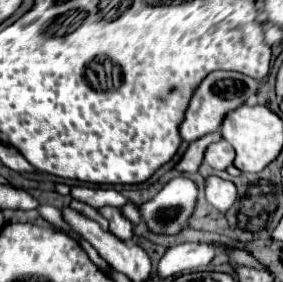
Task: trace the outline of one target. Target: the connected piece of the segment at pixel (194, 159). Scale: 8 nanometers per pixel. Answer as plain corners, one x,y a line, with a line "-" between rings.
217,131
217,133
209,133
209,135
205,135
205,137
201,137
201,139
193,141
193,143
187,147
187,151
185,151
183,159
179,161
177,171
195,173
195,171
201,167
201,163
203,163
205,149
207,149
211,143
217,143
217,141
221,141
221,139
223,139
223,137
221,137
221,133

